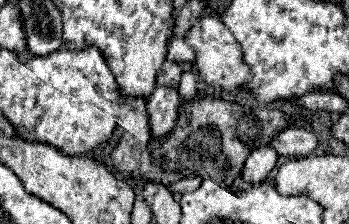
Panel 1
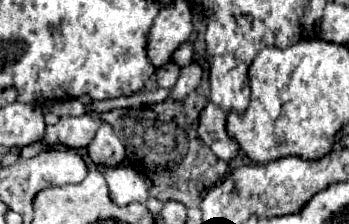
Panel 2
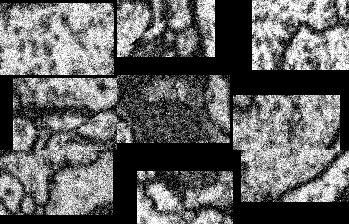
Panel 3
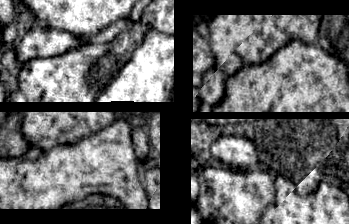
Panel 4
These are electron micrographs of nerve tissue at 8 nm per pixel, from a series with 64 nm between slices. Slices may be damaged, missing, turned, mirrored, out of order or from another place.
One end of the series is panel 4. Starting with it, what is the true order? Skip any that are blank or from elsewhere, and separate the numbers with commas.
4, 1, 3, 2

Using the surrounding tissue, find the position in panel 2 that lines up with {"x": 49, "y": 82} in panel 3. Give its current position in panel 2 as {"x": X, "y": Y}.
{"x": 50, "y": 69}

